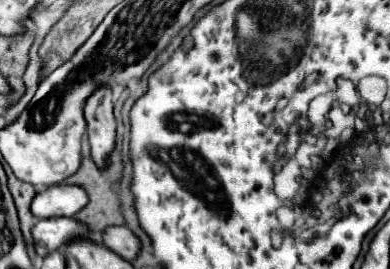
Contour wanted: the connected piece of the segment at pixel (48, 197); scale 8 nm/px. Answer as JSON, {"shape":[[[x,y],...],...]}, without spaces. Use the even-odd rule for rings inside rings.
{"shape":[[[49,186],[35,194],[31,212],[37,218],[75,216],[87,204],[87,194],[79,186]]]}

